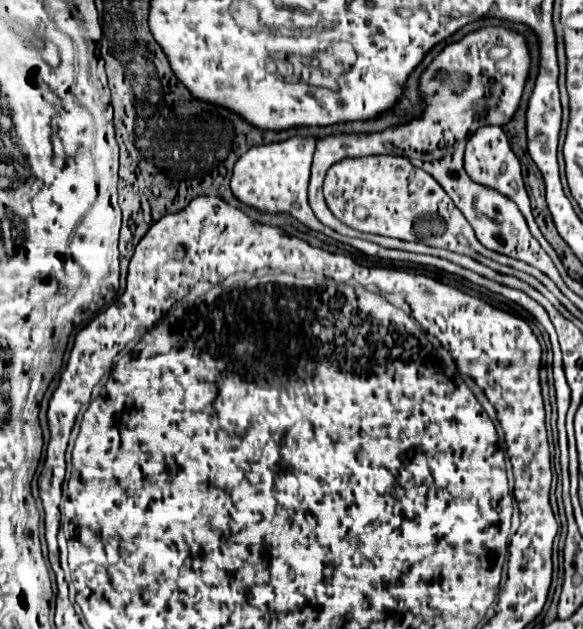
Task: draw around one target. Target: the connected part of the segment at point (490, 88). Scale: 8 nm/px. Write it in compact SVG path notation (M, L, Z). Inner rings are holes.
M485 27L485 29L479 29L475 33L469 33L465 35L463 39L455 41L455 43L449 43L445 45L445 49L425 67L425 71L421 73L421 79L419 79L419 97L421 97L421 103L423 103L423 113L419 117L413 117L411 121L407 123L401 123L401 125L395 125L395 127L389 127L381 133L353 133L353 135L345 135L345 133L339 133L339 135L329 135L329 137L323 137L317 141L317 149L315 149L315 155L313 155L313 167L311 167L311 183L309 183L309 205L311 209L315 211L317 219L323 223L323 225L329 225L331 229L335 229L337 233L341 235L349 235L349 237L361 237L361 239L367 239L367 241L373 241L377 245L383 245L383 247L391 247L391 249L403 249L403 251L413 251L413 253L429 253L429 255L437 255L437 257L443 257L443 259L449 259L461 267L465 267L465 255L453 255L451 251L445 251L445 249L435 249L435 247L427 247L427 245L411 245L409 241L401 241L401 239L393 239L393 237L381 237L381 235L367 235L367 233L361 233L361 231L355 231L351 227L347 227L345 223L337 221L333 217L333 213L329 213L329 207L323 199L323 191L321 191L321 185L323 185L323 177L327 173L327 169L337 163L339 159L345 159L345 157L363 157L363 155L377 155L377 153L389 153L389 155L403 155L407 157L415 167L421 167L425 169L429 175L433 175L437 179L437 183L447 191L447 195L453 199L453 203L467 215L467 221L471 223L471 227L475 229L475 235L477 239L487 247L487 249L493 249L497 253L503 253L503 255L509 255L509 257L515 257L515 259L521 259L537 269L541 269L547 277L551 277L555 283L563 281L561 275L557 273L551 257L541 249L539 241L531 235L529 227L527 227L527 221L525 217L521 215L521 211L517 209L517 205L513 205L513 201L509 201L509 197L501 197L499 191L491 189L491 187L483 187L483 185L477 185L475 181L471 181L471 177L465 173L465 167L463 167L463 151L465 151L465 143L469 139L469 135L481 127L481 125L487 125L487 123L495 123L495 125L505 125L513 113L517 111L517 105L519 105L519 99L521 99L521 93L523 93L523 87L525 87L525 81L527 81L527 75L529 75L529 51L527 51L527 43L525 39L519 35L519 33L513 33L505 27ZM495 45L503 45L509 49L509 55L501 61L501 63L495 63L487 57L487 51Z

